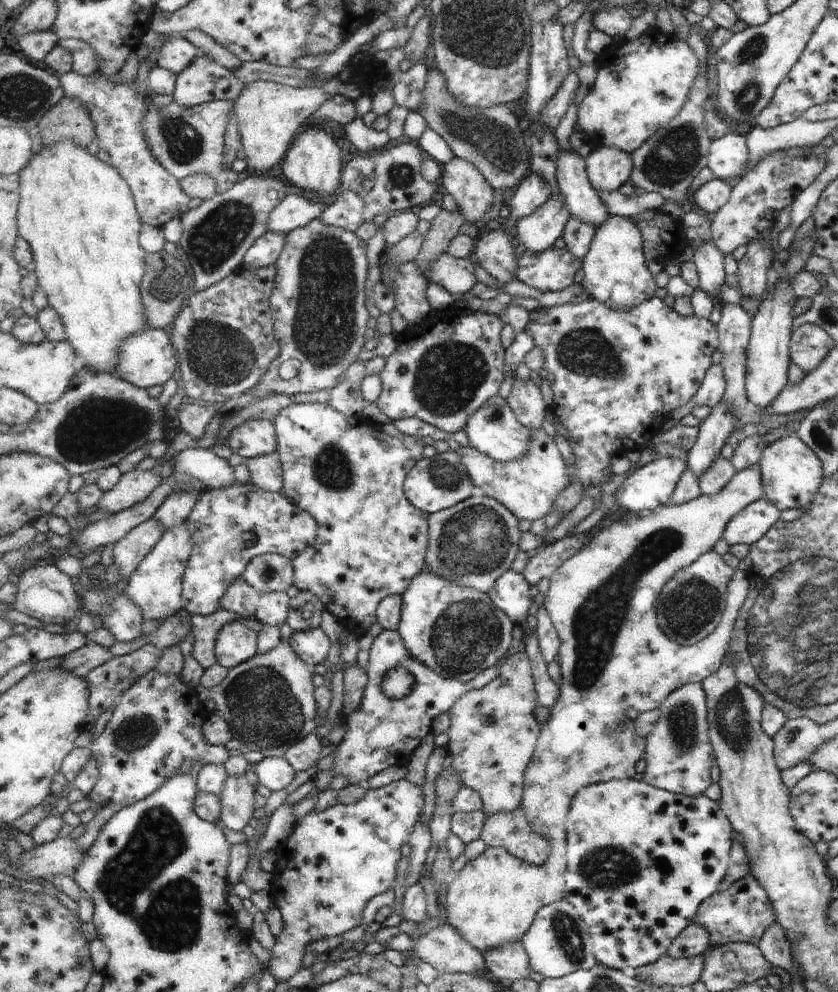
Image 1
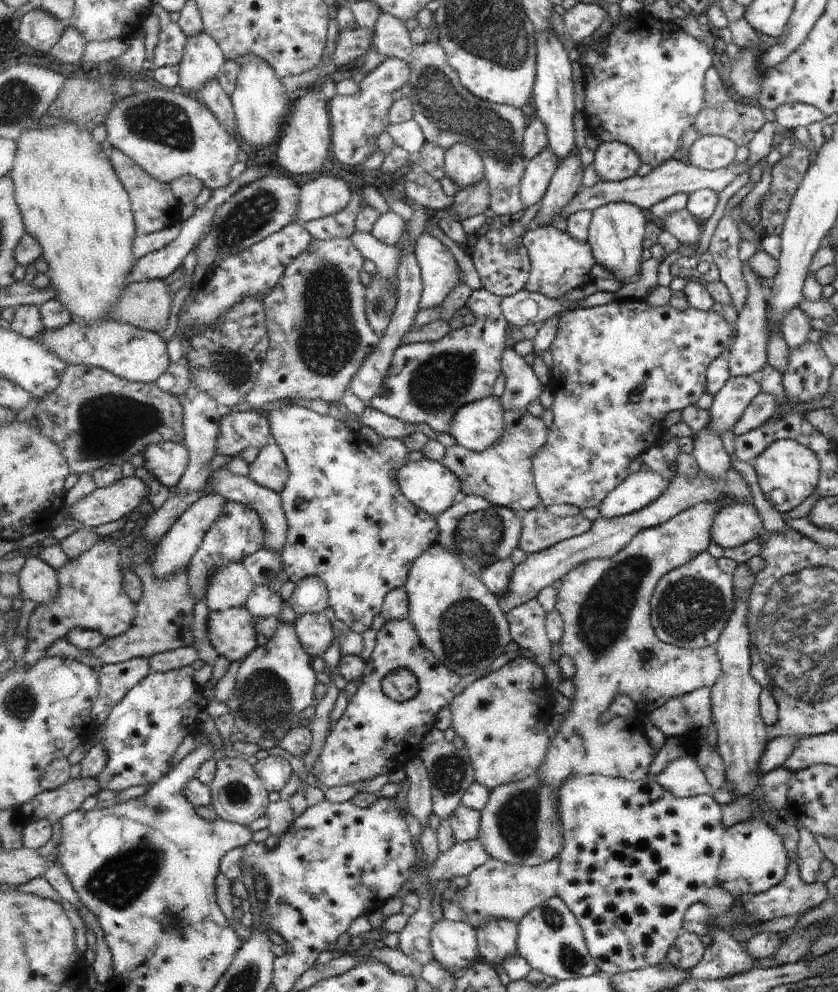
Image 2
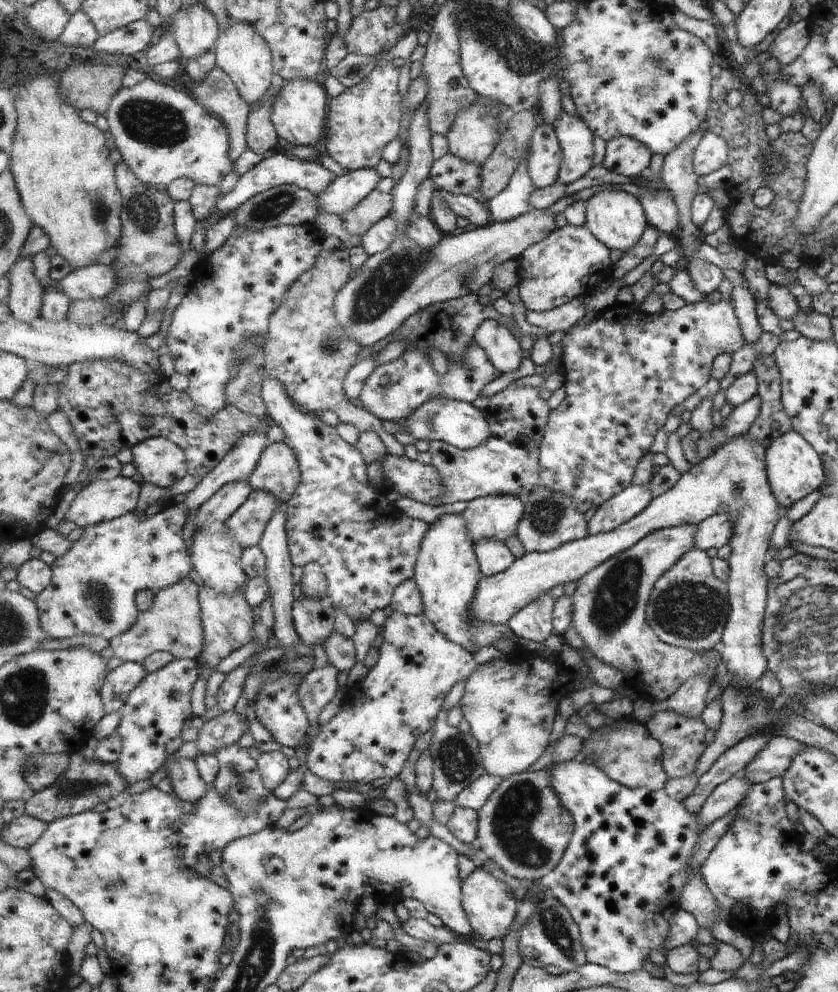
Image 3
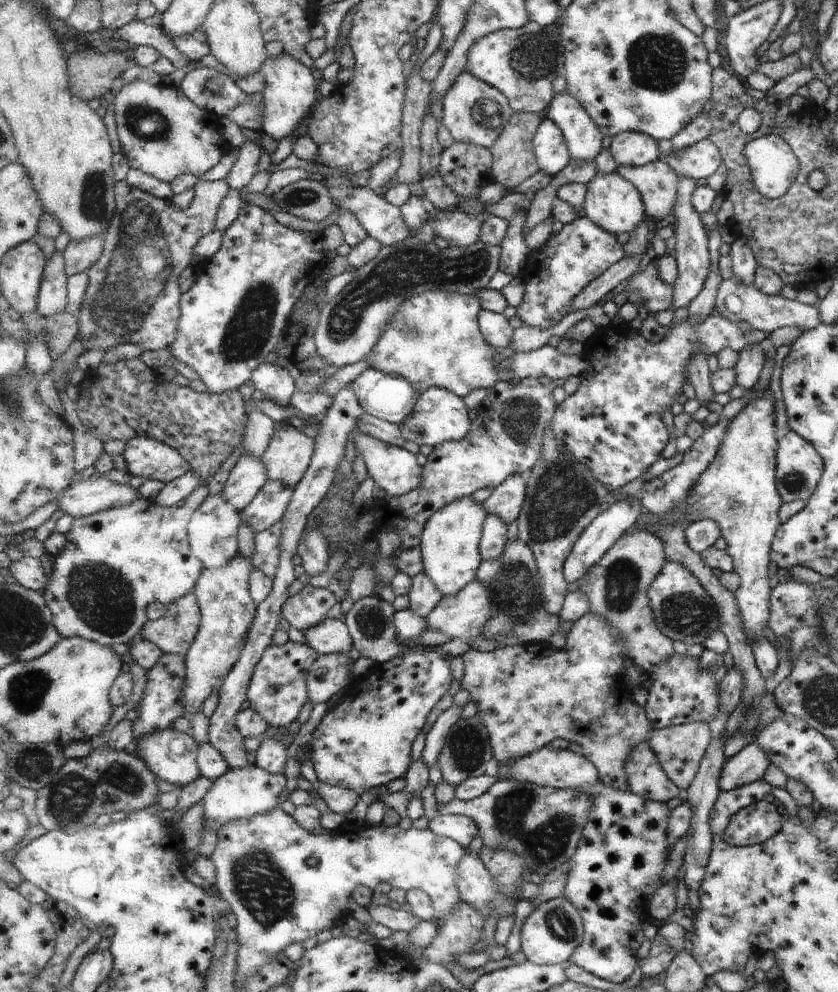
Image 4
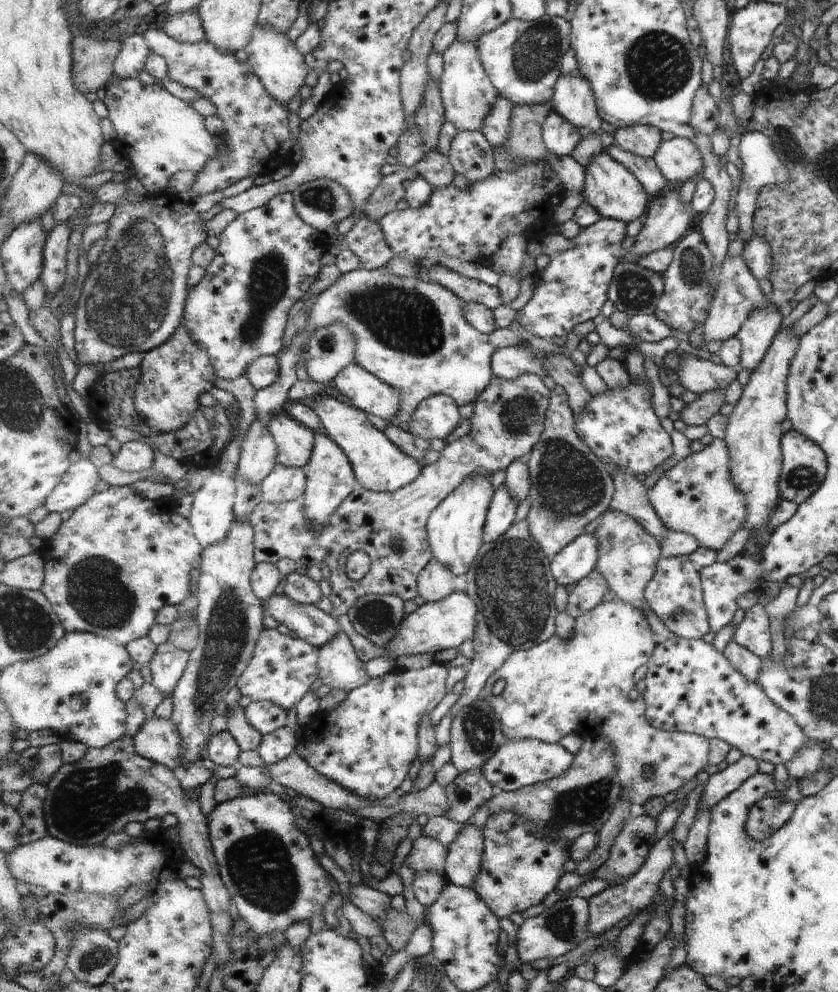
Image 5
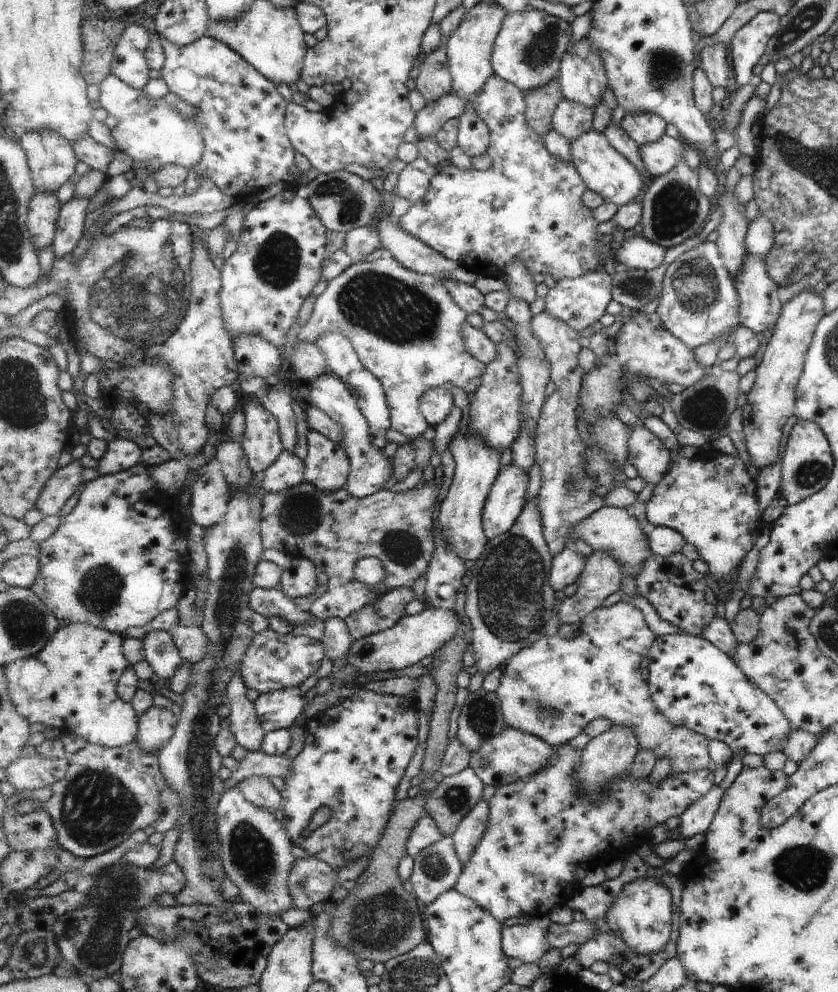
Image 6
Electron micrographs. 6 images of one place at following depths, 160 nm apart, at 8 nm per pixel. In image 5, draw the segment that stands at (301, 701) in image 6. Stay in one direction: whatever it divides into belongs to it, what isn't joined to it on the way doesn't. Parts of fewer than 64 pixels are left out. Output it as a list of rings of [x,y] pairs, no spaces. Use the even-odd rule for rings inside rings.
[[[253,701],[245,708],[249,722],[261,734],[268,735],[287,724],[287,711],[271,701]]]

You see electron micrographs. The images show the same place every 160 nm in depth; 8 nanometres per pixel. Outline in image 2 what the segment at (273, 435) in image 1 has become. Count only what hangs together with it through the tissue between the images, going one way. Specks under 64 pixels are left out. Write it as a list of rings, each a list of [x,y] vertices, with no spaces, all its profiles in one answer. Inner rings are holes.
[[[257,410],[243,412],[227,412],[220,422],[220,435],[218,436],[217,453],[230,457],[238,457],[243,450],[255,447],[261,450],[267,443],[273,442],[270,422],[259,415]]]

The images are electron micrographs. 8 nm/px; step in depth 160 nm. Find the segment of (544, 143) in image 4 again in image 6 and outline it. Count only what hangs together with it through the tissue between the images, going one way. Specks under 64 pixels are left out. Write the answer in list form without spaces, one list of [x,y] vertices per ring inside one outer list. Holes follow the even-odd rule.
[[[563,100],[558,104],[553,117],[553,130],[562,134],[570,143],[593,129],[595,109]]]

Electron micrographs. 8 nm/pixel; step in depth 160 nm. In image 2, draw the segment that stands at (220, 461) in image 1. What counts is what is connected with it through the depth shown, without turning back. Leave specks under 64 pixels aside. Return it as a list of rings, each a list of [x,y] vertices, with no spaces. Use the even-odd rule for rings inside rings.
[[[163,442],[149,446],[142,454],[145,468],[162,485],[174,489],[190,466],[190,452],[184,442]],[[226,468],[219,471],[213,470],[209,486],[214,486],[210,492],[221,493],[228,501],[239,502],[251,505],[261,515],[263,524],[266,528],[266,537],[264,538],[263,549],[281,554],[288,537],[288,518],[285,514],[282,502],[282,496],[274,490],[265,488],[257,484],[253,479],[242,477],[229,472]]]

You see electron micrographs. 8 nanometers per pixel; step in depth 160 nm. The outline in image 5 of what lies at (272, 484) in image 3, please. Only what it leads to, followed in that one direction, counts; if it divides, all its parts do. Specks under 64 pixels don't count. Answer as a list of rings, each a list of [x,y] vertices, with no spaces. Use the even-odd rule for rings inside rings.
[[[287,408],[275,414],[268,427],[278,444],[278,462],[305,468],[314,449],[316,434],[291,418]]]

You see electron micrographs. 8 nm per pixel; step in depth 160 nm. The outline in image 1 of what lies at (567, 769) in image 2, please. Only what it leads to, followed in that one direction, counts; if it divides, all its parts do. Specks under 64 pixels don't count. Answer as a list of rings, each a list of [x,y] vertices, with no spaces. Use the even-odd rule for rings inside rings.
[[[756,466],[751,469],[739,471],[738,474],[733,476],[733,479],[729,484],[725,486],[725,489],[721,490],[719,494],[715,494],[715,496],[702,495],[695,500],[691,500],[689,503],[681,505],[668,504],[660,507],[657,511],[641,513],[627,510],[625,516],[623,516],[621,520],[613,522],[609,528],[603,527],[599,534],[595,534],[595,536],[587,542],[587,546],[585,546],[583,550],[579,550],[579,554],[575,554],[575,557],[567,560],[550,579],[550,587],[544,595],[543,607],[549,612],[549,618],[551,618],[561,642],[559,656],[561,657],[560,668],[562,671],[562,684],[560,686],[559,701],[550,709],[550,717],[542,726],[542,734],[539,734],[534,761],[531,762],[526,773],[526,789],[524,790],[524,798],[521,806],[521,808],[525,810],[527,820],[529,820],[535,834],[543,836],[543,838],[551,844],[550,858],[543,866],[535,866],[530,863],[524,863],[521,859],[516,858],[513,854],[510,854],[503,848],[489,847],[488,850],[485,850],[485,852],[479,856],[479,858],[467,861],[466,865],[459,870],[459,872],[451,876],[448,884],[446,902],[441,906],[447,914],[447,923],[451,924],[451,926],[453,926],[453,928],[455,928],[455,930],[457,930],[457,932],[459,932],[459,934],[461,934],[461,936],[463,936],[463,938],[465,938],[469,944],[483,956],[485,956],[487,950],[497,950],[499,946],[507,946],[510,945],[511,942],[522,942],[526,937],[527,932],[531,929],[531,926],[535,924],[535,918],[537,917],[539,910],[542,910],[545,906],[554,904],[555,902],[567,901],[567,894],[571,894],[569,888],[567,888],[567,850],[571,850],[571,844],[583,844],[583,842],[571,842],[571,806],[574,804],[575,797],[578,796],[579,790],[583,790],[583,788],[591,786],[591,784],[599,784],[614,779],[633,778],[633,776],[637,774],[637,770],[635,770],[637,762],[645,758],[646,755],[647,739],[639,736],[638,732],[634,730],[634,721],[625,714],[625,710],[627,710],[627,708],[632,708],[639,714],[661,709],[663,702],[666,702],[667,698],[670,698],[670,695],[675,693],[675,690],[679,690],[679,688],[682,688],[687,684],[703,683],[707,678],[710,678],[713,674],[716,674],[722,669],[727,650],[729,650],[729,642],[731,642],[731,636],[733,635],[737,618],[739,618],[739,612],[741,611],[741,608],[743,608],[745,600],[749,597],[749,573],[747,571],[737,572],[736,580],[731,584],[728,590],[727,608],[725,608],[725,613],[723,614],[723,621],[715,628],[714,633],[709,634],[708,638],[705,638],[705,640],[701,640],[701,642],[693,644],[692,646],[681,646],[681,644],[675,642],[674,639],[671,639],[670,636],[662,630],[662,627],[658,622],[658,598],[659,594],[662,594],[664,588],[671,581],[671,578],[675,578],[675,574],[681,573],[684,569],[691,567],[695,562],[699,561],[699,558],[715,548],[715,544],[724,538],[723,534],[726,533],[727,526],[731,524],[733,518],[737,517],[753,502],[759,501],[759,498],[764,498],[762,486],[762,472],[759,471],[759,468]]]

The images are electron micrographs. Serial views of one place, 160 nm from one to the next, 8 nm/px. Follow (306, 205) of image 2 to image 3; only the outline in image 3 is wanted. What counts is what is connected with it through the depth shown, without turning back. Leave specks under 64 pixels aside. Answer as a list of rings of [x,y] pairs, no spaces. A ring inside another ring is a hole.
[[[373,167],[348,171],[337,177],[319,197],[320,212],[341,216],[353,210],[371,192],[378,188],[382,179]]]

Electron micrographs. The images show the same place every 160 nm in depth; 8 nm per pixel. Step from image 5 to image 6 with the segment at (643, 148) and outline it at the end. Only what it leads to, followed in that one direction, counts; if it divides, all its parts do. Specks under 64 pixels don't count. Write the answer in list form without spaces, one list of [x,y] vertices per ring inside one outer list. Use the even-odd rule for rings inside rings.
[[[629,113],[621,120],[622,129],[625,129],[627,134],[632,139],[635,139],[635,142],[638,142],[639,146],[649,145],[650,142],[655,142],[663,138],[667,134],[667,123],[663,117],[655,113]]]

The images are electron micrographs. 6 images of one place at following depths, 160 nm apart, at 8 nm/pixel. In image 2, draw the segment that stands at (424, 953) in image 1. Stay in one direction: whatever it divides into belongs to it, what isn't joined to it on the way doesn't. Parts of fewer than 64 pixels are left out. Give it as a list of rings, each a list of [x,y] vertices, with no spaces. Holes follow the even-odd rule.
[[[443,919],[431,931],[434,959],[447,970],[461,971],[481,960],[478,934],[467,923]]]

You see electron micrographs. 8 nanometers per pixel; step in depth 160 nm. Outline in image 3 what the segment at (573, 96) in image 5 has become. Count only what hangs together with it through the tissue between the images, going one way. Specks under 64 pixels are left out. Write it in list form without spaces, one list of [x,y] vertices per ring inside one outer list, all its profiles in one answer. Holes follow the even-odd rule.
[[[561,111],[554,124],[564,152],[559,183],[567,186],[583,178],[593,168],[596,134],[578,114]]]

